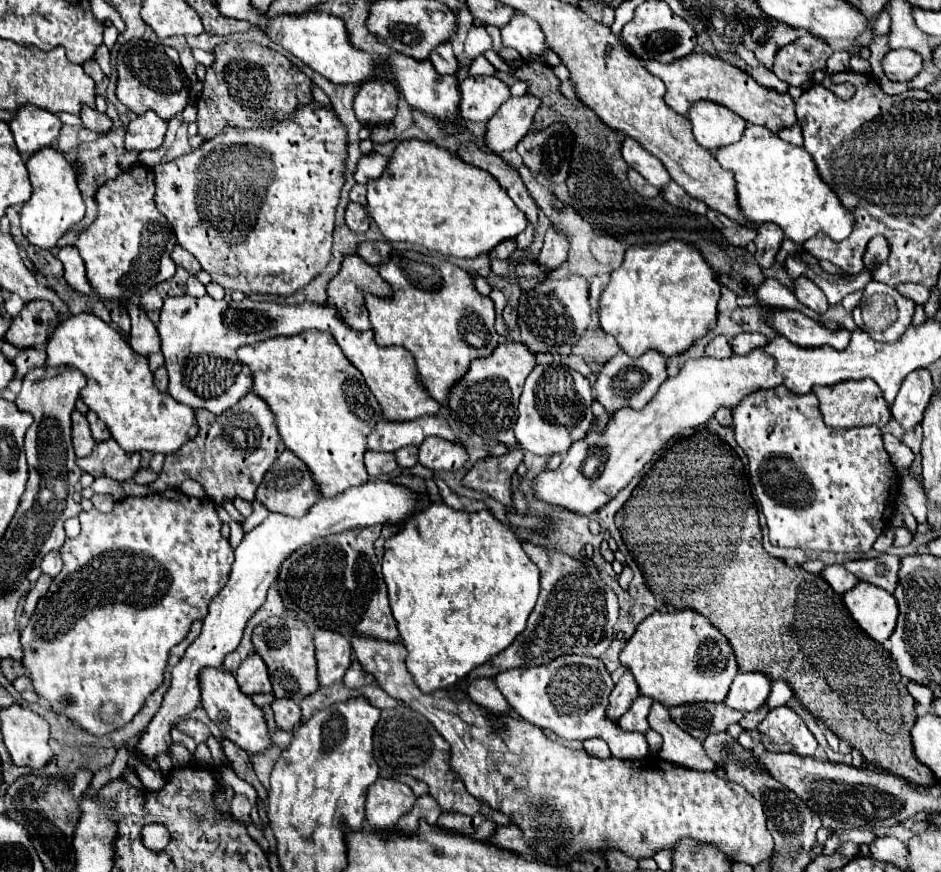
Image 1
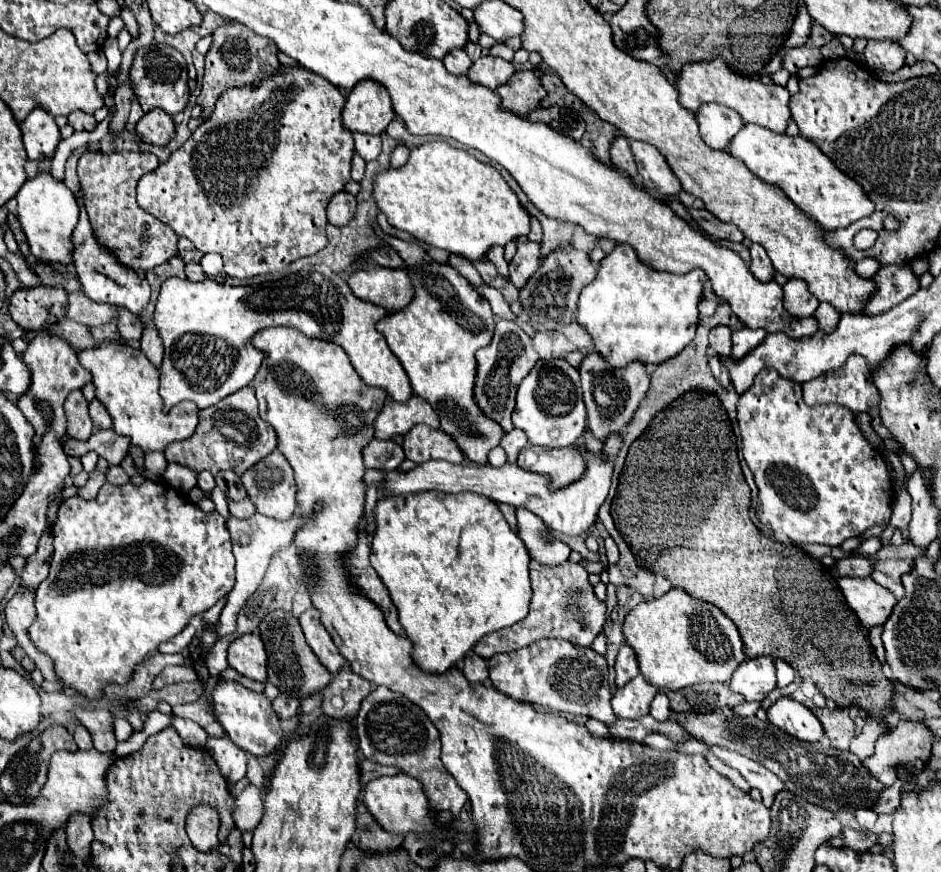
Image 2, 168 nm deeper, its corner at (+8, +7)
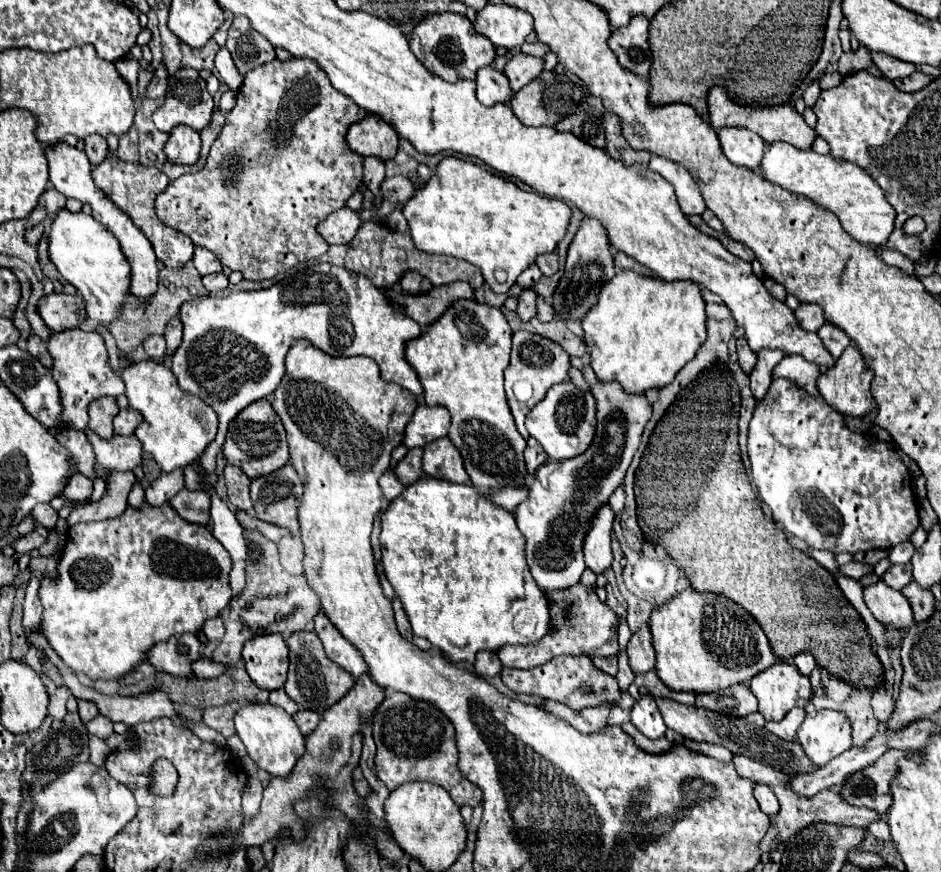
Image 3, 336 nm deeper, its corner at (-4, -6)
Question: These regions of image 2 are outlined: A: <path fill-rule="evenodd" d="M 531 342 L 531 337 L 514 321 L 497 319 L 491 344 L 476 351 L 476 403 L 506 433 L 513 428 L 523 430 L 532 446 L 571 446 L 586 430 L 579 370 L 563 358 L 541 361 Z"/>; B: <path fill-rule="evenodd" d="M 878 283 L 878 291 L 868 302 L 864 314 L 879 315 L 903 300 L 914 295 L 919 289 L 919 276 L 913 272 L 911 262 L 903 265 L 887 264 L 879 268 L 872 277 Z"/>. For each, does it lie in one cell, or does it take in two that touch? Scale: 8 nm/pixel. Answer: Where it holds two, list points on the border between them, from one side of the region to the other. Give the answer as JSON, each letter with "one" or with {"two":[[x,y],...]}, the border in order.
{"A":{"two":[[540,360],[522,379],[516,389],[515,404],[511,413],[511,422],[514,427]]},"B":"one"}

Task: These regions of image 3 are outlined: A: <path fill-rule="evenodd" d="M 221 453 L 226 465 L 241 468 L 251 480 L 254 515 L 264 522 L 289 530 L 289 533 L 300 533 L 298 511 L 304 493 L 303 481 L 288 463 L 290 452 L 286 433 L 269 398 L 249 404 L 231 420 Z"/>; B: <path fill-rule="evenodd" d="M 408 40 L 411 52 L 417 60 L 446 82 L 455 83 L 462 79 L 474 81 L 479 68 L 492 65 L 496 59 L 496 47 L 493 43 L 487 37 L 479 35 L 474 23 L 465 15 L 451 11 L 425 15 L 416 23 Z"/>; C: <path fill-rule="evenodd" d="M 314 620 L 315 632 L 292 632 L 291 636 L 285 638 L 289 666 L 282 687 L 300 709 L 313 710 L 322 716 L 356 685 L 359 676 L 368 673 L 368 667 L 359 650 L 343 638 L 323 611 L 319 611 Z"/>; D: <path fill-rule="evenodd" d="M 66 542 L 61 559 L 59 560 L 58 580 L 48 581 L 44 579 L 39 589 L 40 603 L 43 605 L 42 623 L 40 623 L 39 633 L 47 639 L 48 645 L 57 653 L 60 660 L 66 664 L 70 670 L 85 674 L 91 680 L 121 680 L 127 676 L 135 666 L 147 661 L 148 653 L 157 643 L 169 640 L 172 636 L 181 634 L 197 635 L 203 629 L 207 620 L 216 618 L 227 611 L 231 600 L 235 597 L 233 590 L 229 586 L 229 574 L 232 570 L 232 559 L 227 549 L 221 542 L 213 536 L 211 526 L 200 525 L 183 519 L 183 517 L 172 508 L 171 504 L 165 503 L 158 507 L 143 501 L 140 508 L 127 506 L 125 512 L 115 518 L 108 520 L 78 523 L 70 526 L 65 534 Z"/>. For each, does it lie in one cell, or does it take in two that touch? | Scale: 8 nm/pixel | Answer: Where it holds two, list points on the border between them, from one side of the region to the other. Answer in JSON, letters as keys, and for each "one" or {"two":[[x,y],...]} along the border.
{"A":{"two":[[288,463],[269,473],[251,480]]},"B":"one","C":{"two":[[315,632],[322,644],[324,653],[355,680]]},"D":"one"}

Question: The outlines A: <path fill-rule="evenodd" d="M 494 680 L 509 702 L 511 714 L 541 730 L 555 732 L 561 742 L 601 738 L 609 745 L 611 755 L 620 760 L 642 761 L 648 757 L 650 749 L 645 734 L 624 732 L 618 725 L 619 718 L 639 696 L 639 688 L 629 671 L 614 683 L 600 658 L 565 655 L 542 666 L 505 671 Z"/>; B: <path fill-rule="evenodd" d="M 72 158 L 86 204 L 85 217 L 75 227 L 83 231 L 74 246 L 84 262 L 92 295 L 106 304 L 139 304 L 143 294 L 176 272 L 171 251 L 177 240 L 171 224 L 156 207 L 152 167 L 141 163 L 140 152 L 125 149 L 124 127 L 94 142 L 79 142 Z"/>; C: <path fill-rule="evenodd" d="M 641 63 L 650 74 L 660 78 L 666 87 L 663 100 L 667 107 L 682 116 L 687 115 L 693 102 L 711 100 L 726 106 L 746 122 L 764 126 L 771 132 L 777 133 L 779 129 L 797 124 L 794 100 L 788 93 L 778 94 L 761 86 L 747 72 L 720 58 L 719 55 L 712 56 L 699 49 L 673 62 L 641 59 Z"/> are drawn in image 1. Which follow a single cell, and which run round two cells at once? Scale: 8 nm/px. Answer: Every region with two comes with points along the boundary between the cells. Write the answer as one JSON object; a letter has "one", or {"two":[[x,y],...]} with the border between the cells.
{"A":{"two":[[614,683],[607,698],[605,714],[617,723]]},"B":{"two":[[141,163],[105,181],[96,190],[96,216],[83,230]]},"C":"one"}

